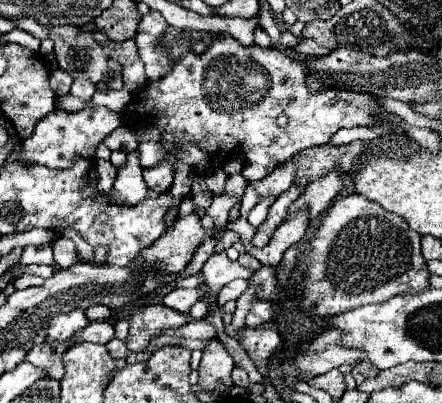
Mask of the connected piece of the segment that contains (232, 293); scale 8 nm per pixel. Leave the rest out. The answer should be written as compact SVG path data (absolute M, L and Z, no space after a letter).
M233 280L221 288L221 292L217 296L217 304L223 306L229 300L237 300L245 290L247 290L247 280Z

